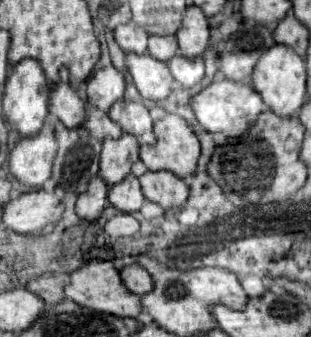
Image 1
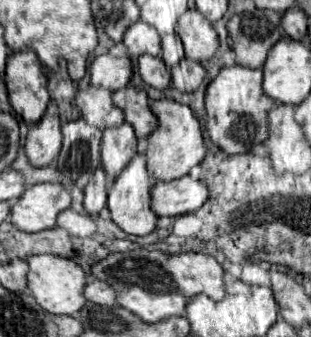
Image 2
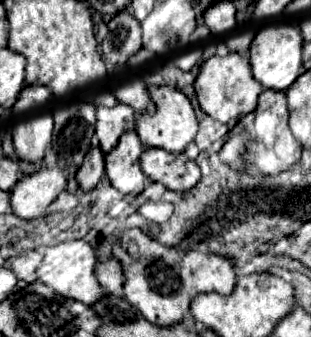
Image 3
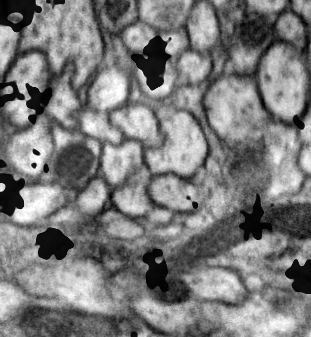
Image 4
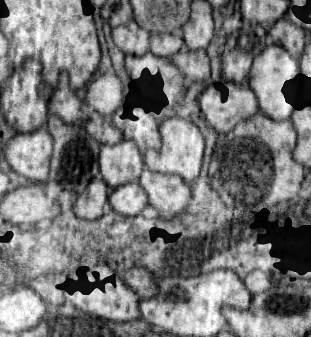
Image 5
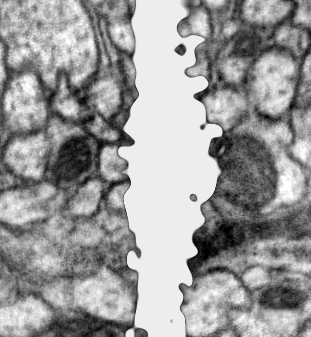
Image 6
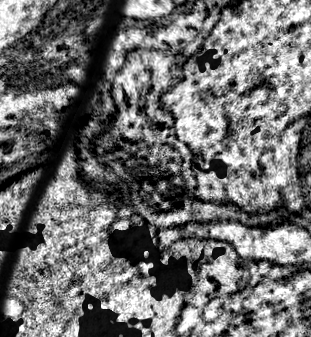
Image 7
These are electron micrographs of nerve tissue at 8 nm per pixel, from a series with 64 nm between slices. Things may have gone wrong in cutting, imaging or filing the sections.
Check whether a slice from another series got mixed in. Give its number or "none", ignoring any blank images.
7

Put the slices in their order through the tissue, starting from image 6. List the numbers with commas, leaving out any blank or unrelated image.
6, 5, 1, 4, 3, 2

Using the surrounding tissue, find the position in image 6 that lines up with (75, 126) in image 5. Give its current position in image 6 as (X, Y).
(76, 126)

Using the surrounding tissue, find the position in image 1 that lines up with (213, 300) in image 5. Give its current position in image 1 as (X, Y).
(211, 299)

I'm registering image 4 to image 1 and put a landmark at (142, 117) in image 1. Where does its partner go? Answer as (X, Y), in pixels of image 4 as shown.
(146, 121)

